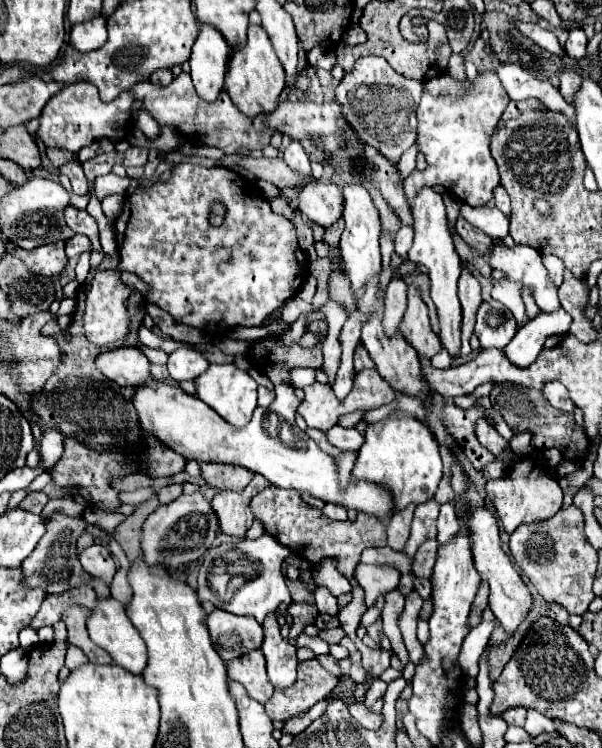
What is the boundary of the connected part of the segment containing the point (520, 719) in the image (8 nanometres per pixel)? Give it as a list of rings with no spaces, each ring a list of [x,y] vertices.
[[[510,708],[502,714],[502,718],[508,722],[508,724],[514,724],[514,726],[524,726],[524,718],[526,718],[526,708]]]

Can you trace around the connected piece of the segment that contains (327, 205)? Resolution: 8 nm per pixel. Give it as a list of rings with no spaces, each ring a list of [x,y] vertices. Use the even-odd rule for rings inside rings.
[[[310,182],[298,190],[300,212],[306,214],[312,222],[328,228],[342,216],[342,192],[336,184]]]

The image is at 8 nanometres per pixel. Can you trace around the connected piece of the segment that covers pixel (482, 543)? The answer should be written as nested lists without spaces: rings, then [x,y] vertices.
[[[470,506],[470,510],[472,510],[472,514],[468,516],[468,524],[470,524],[474,566],[480,572],[480,576],[486,578],[490,584],[490,608],[492,608],[496,620],[502,624],[506,634],[512,636],[518,630],[518,626],[524,622],[528,612],[532,610],[534,600],[532,600],[528,586],[522,582],[520,574],[514,570],[510,558],[500,548],[500,534],[498,534],[500,530],[498,530],[496,518],[484,506],[480,506],[480,508]]]

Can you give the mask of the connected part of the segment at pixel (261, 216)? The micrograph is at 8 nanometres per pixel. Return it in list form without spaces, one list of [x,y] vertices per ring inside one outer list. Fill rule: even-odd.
[[[178,164],[172,168],[168,182],[156,182],[148,190],[136,190],[130,194],[122,208],[124,226],[116,226],[116,242],[120,238],[120,262],[113,271],[97,271],[92,281],[86,314],[84,334],[90,342],[104,346],[122,340],[128,334],[126,298],[131,289],[121,281],[123,271],[138,274],[148,286],[148,300],[166,310],[176,322],[184,322],[198,330],[216,332],[216,328],[234,326],[260,326],[264,318],[288,298],[296,296],[302,282],[308,278],[308,258],[300,250],[294,226],[272,212],[266,198],[250,194],[250,188],[242,186],[240,176],[228,168],[202,168],[192,164]],[[210,202],[222,202],[228,208],[222,226],[210,226]]]

